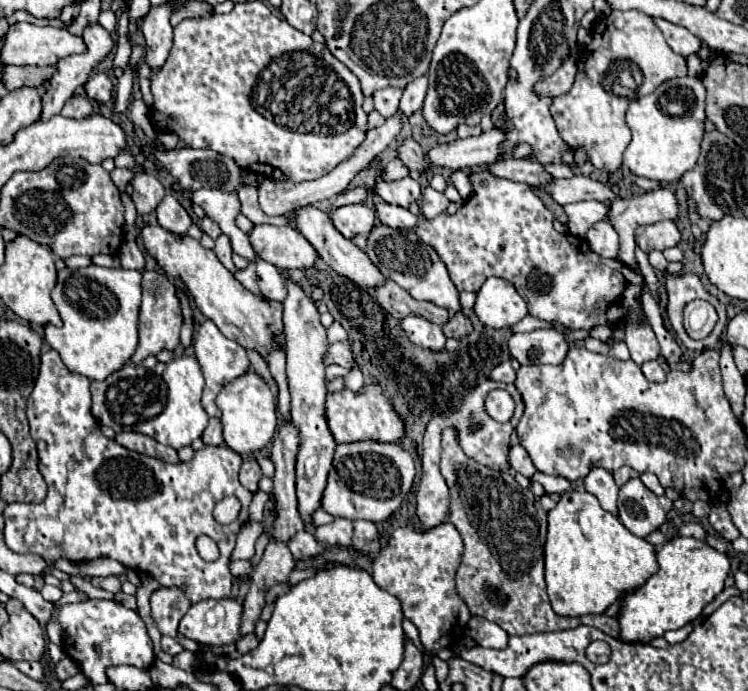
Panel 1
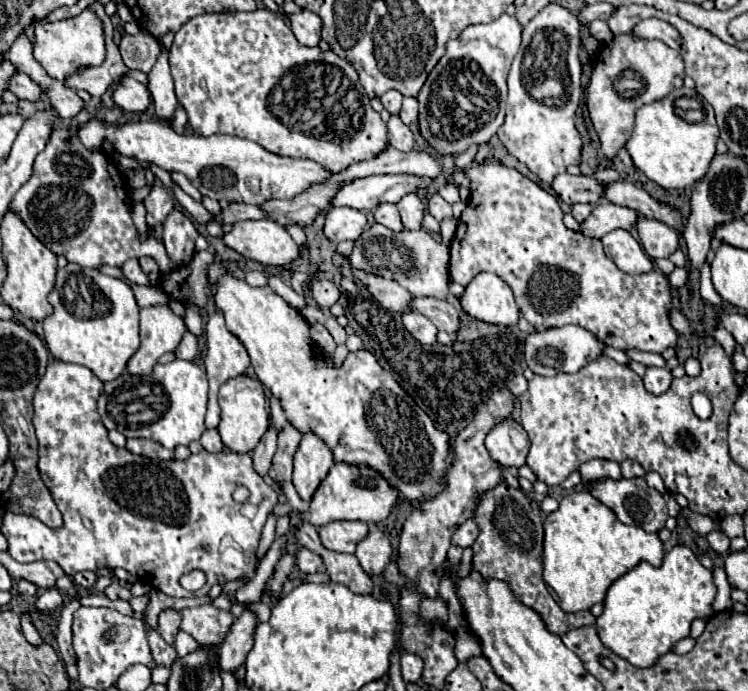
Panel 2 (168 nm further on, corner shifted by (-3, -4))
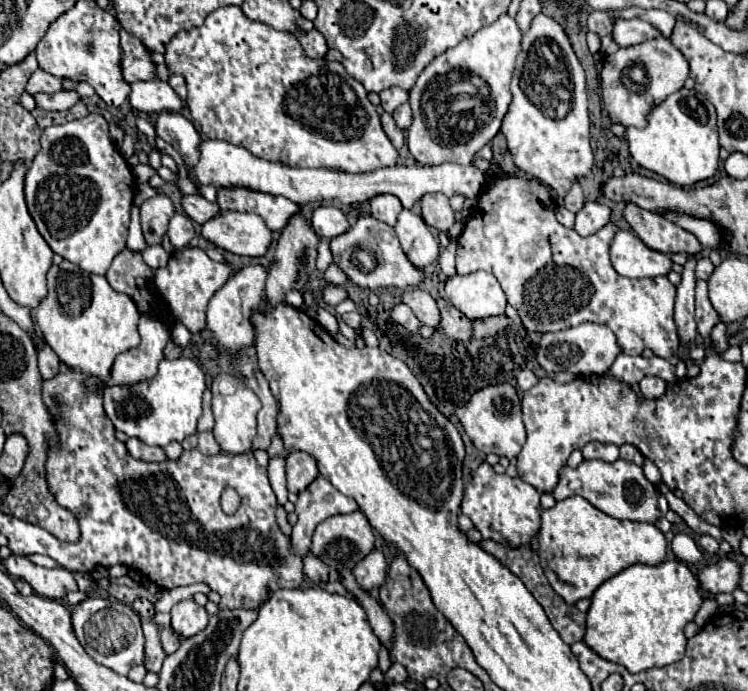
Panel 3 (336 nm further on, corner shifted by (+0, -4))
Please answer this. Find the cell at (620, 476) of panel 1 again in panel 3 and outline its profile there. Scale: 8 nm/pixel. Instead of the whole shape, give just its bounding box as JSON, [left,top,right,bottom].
[619,445,645,467]

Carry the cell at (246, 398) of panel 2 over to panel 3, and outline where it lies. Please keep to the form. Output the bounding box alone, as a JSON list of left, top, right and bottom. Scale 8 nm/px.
[211,373,261,453]

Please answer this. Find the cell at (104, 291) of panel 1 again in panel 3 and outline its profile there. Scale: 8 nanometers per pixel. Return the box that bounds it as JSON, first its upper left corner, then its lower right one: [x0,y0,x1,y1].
[35,261,139,381]

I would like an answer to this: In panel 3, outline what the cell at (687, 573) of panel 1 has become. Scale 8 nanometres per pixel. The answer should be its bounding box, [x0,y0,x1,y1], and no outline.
[585,559,703,673]

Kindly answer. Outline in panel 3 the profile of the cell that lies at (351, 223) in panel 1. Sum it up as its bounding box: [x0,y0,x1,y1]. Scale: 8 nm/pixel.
[311,205,349,239]

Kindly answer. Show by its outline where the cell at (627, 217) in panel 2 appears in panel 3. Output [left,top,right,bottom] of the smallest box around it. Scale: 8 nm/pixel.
[575,201,611,237]

